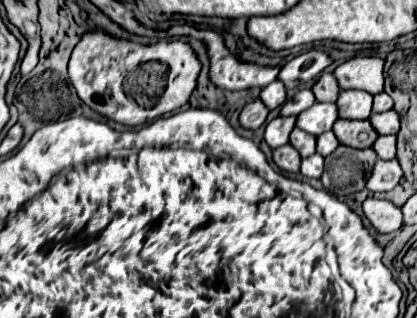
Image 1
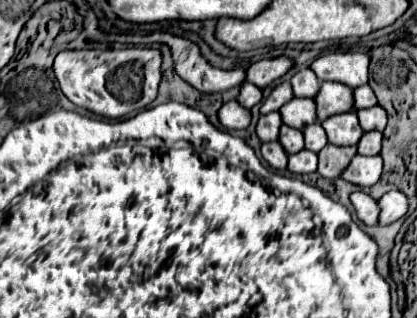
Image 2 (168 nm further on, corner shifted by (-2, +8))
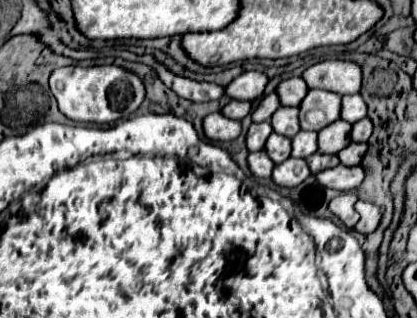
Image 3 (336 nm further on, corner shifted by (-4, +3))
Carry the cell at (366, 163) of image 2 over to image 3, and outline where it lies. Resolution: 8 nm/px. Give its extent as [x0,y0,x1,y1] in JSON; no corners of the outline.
[314,165,364,191]

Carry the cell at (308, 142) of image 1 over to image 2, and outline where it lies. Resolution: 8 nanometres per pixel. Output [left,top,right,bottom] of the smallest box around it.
[280,124,304,154]

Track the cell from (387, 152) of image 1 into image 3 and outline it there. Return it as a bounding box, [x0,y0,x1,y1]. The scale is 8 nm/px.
[338,143,368,167]

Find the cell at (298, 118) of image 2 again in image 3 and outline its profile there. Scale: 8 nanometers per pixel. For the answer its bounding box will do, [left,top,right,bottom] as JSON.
[270,107,300,137]

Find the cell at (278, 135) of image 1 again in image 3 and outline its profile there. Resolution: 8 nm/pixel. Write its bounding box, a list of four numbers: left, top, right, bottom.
[246,123,272,153]

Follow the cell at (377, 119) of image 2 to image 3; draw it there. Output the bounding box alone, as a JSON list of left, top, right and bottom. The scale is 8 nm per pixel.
[350,119,372,141]

